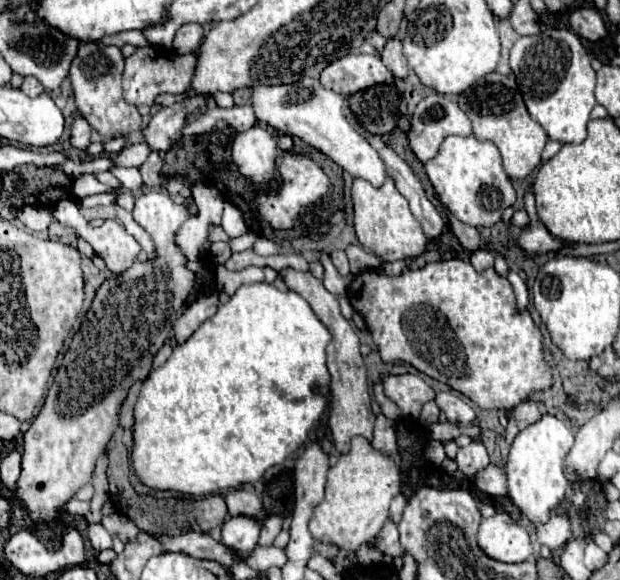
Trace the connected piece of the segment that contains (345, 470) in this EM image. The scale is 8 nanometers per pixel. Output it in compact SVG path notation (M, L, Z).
M354 437L352 447L328 471L326 497L312 517L312 535L332 541L344 551L356 551L362 543L376 537L390 515L390 503L400 493L398 461L378 451L364 437Z

